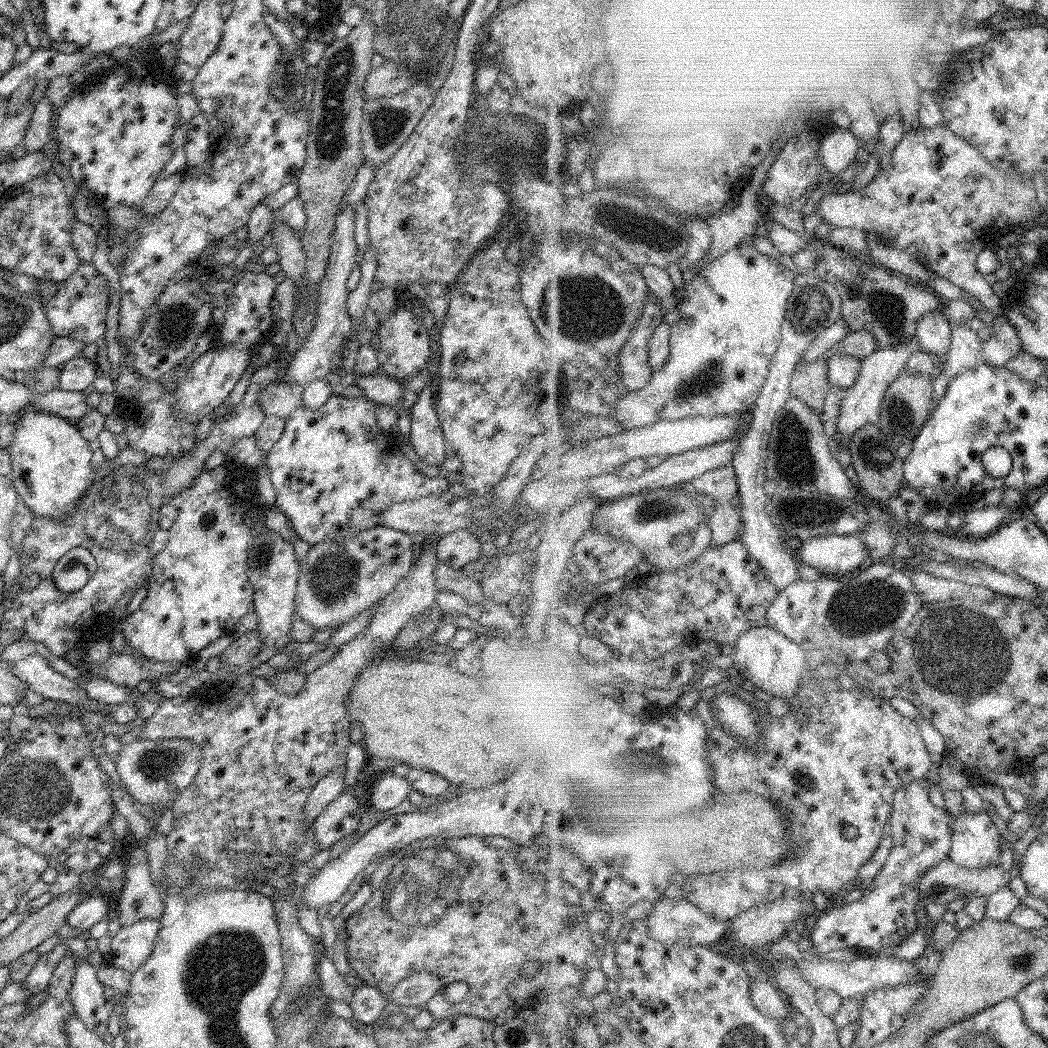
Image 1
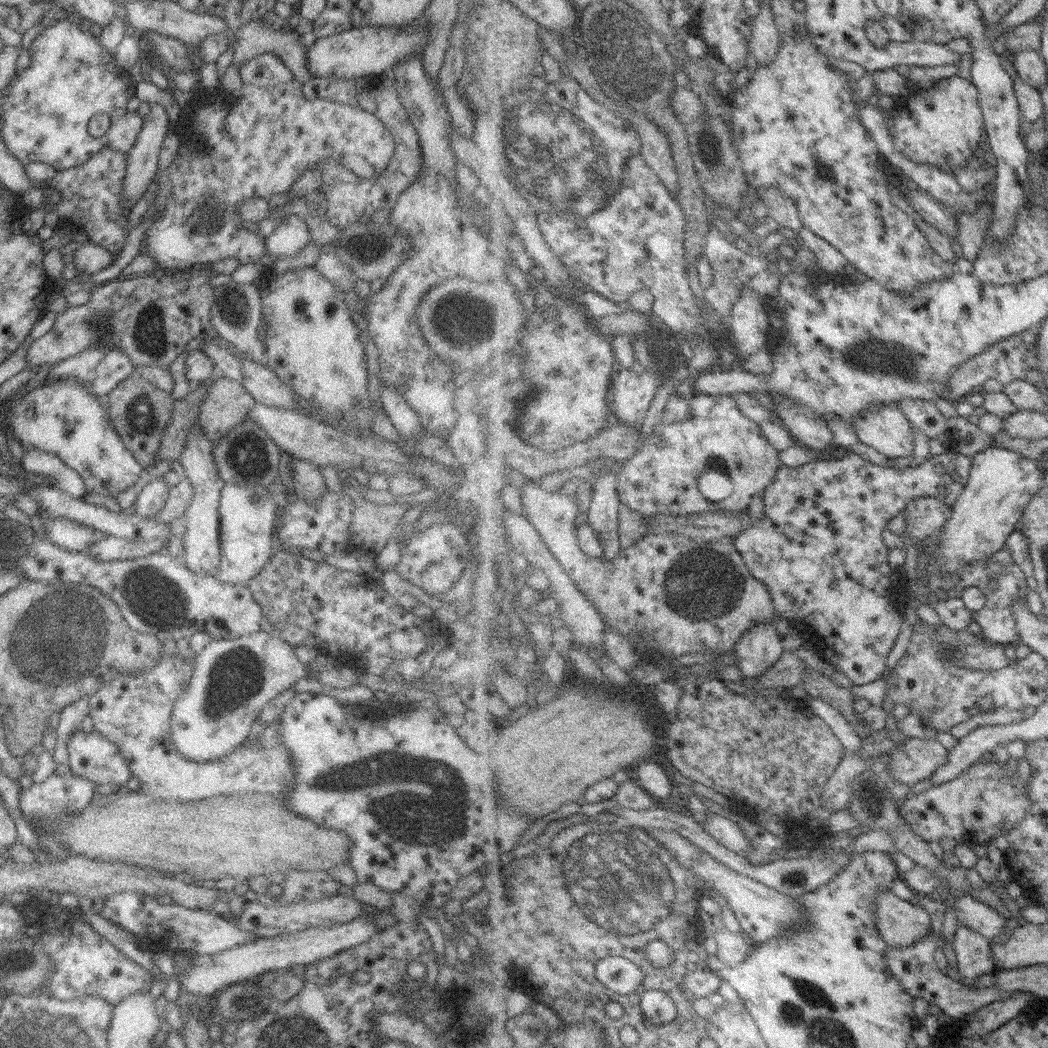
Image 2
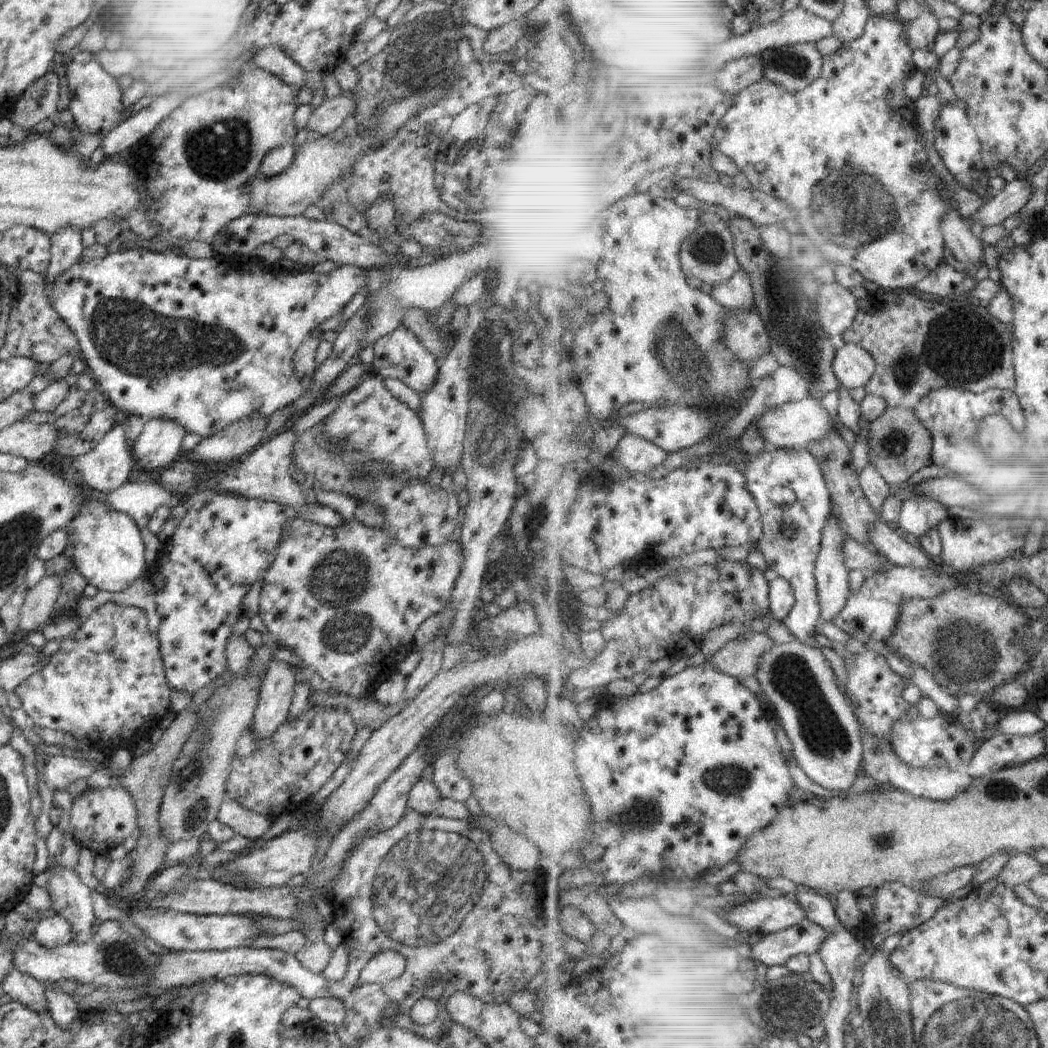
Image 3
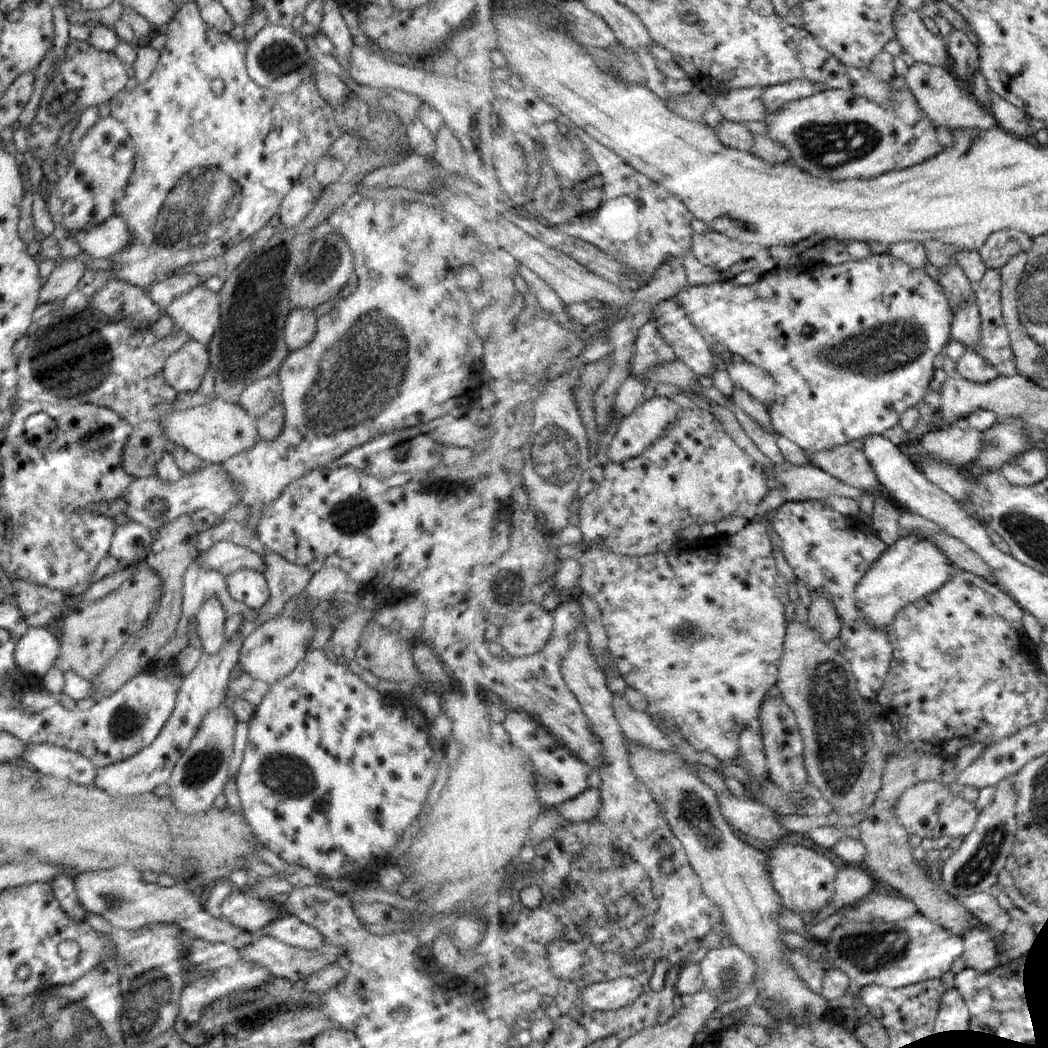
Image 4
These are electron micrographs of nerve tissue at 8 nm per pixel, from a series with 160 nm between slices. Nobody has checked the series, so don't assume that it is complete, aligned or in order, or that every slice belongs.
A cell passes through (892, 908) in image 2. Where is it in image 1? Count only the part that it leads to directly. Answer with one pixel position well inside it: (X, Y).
(132, 944)

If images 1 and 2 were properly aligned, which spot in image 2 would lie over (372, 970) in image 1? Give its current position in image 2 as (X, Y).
(674, 961)

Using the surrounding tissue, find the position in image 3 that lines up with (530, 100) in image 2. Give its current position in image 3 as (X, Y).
(517, 96)

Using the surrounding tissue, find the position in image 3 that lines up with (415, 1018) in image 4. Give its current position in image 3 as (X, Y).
(634, 1008)

